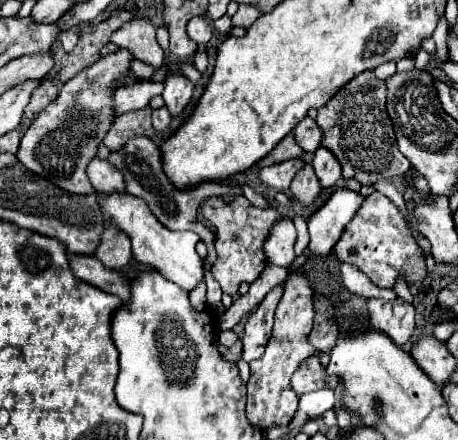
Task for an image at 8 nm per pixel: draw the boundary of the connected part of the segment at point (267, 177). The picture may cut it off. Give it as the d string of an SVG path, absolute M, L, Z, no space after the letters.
M289 159L289 161L283 161L283 163L271 165L271 167L263 167L259 171L259 177L271 189L287 193L293 177L297 175L297 171L301 171L301 167L305 167L303 159Z

